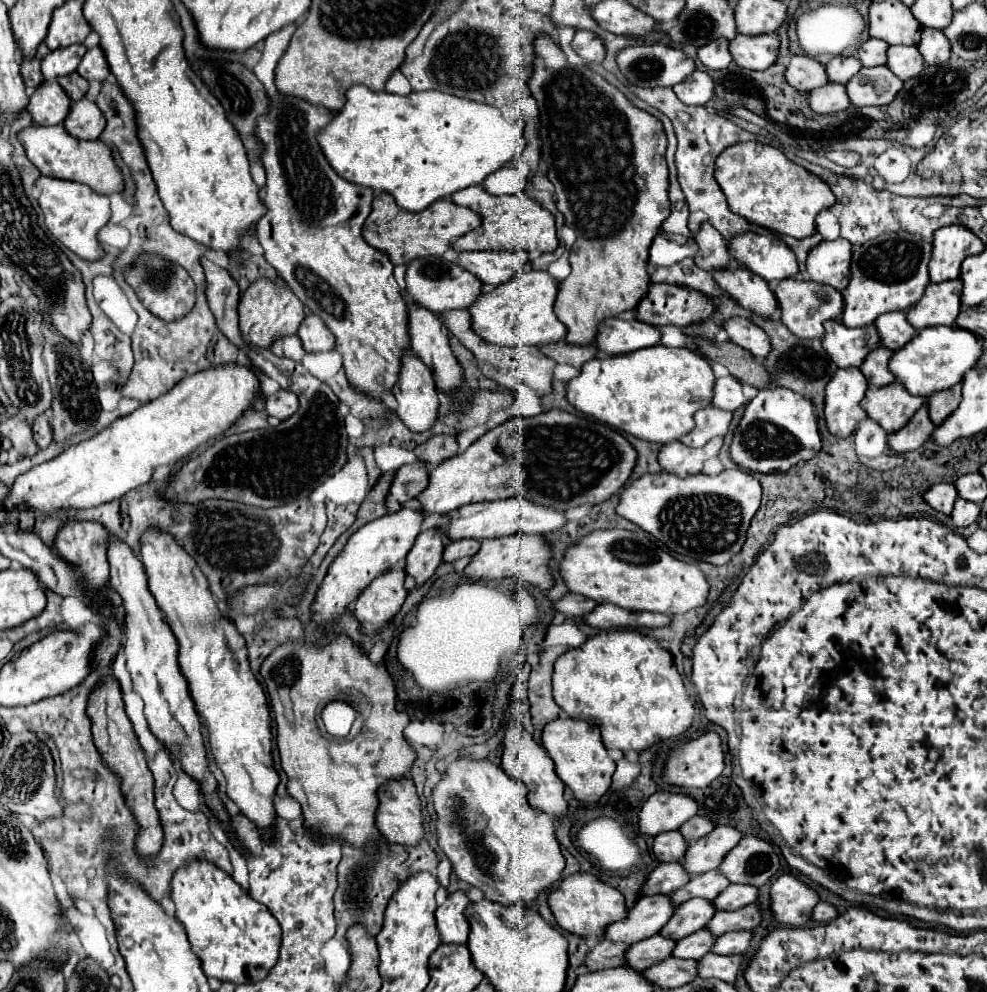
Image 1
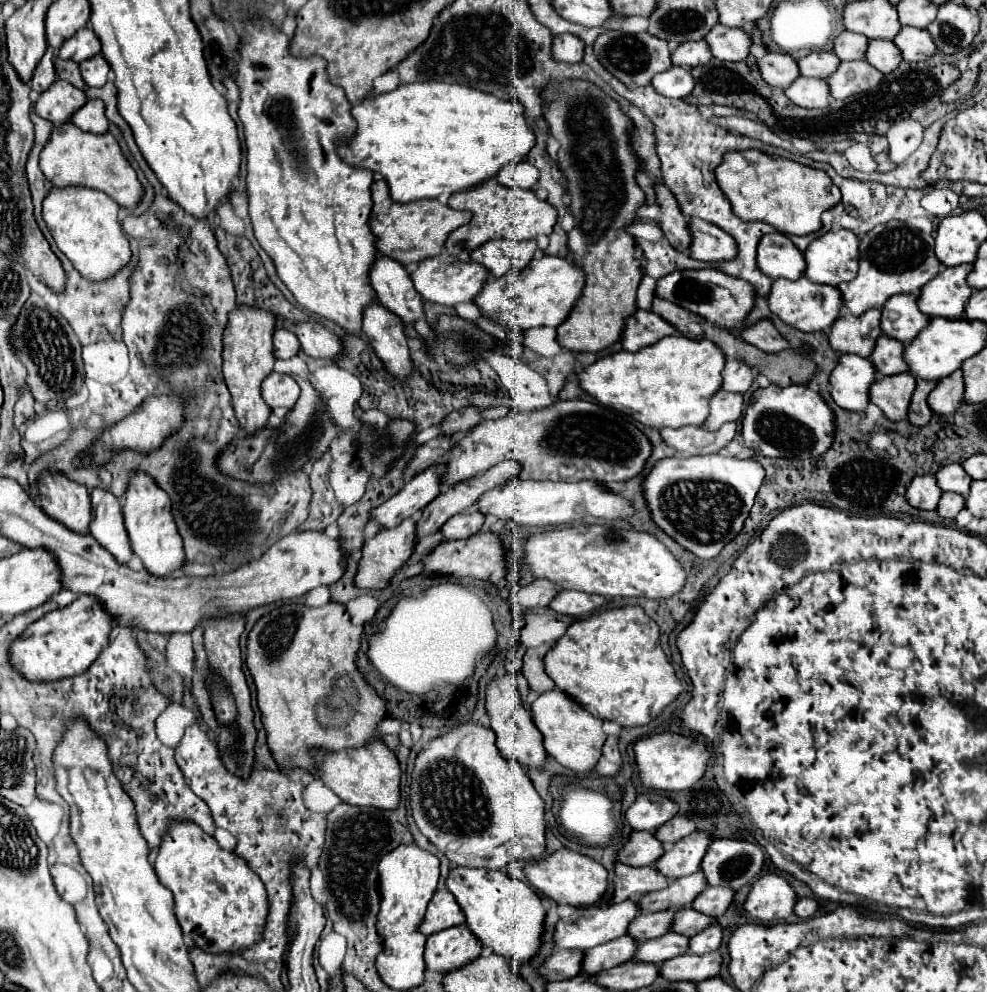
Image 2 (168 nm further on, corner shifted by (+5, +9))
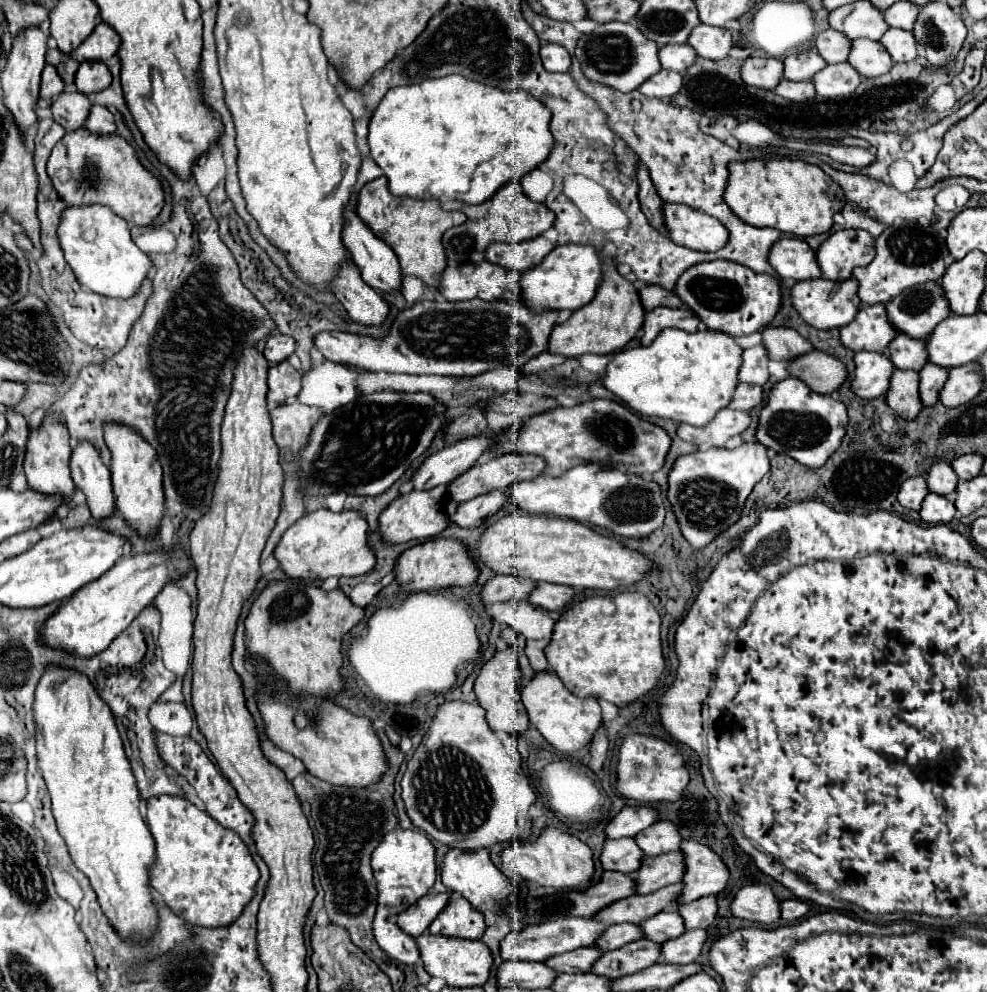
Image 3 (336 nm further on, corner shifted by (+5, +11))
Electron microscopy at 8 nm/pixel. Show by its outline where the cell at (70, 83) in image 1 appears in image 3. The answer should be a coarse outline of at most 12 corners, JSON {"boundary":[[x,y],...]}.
{"boundary":[[47,50],[47,62],[57,68],[67,86],[75,82],[79,62],[59,52]]}

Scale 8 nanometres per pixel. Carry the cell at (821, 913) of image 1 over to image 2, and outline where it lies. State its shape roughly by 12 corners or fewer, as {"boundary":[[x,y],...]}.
{"boundary":[[801,898],[795,904],[795,916],[811,918],[817,910],[813,898]]}

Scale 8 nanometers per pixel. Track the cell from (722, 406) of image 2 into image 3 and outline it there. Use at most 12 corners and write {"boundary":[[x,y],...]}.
{"boundary":[[737,384],[727,408],[747,412],[761,404],[763,388]]}

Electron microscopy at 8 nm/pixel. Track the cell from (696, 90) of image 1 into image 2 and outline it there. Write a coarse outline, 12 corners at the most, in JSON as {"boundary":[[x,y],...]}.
{"boundary":[[687,68],[657,74],[651,86],[657,94],[685,98],[695,80]]}

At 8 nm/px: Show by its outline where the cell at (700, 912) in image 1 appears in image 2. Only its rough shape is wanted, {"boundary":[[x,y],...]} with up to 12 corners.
{"boundary":[[677,910],[639,914],[627,930],[633,940],[669,932]]}

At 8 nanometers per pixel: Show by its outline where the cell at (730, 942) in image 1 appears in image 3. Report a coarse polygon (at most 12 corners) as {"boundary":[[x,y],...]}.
{"boundary":[[707,930],[683,932],[663,944],[669,964],[691,964],[699,958]]}

